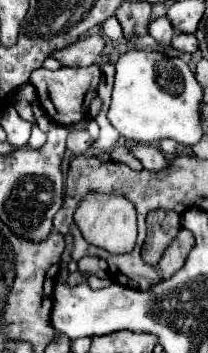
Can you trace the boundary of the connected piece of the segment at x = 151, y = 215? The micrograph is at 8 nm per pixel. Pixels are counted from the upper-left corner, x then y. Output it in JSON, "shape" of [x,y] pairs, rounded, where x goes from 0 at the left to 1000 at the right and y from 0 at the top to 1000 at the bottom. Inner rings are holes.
{"shape":[[[779,589],[731,595],[731,601],[712,601],[702,640],[712,640],[712,663],[702,663],[702,686],[683,697],[683,725],[692,725],[692,742],[760,754],[798,703],[827,691],[827,680],[846,674],[846,663],[875,646],[865,606],[846,606],[827,595],[779,595]]]}

